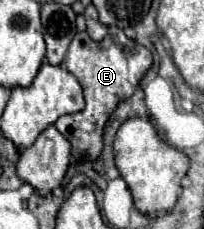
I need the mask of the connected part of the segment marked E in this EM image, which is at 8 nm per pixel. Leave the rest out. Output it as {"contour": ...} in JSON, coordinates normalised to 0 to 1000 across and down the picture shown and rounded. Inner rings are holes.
{"contour":[[[574,109],[534,118],[534,144],[505,179],[456,179],[426,144],[377,144],[338,197],[338,223],[309,258],[309,293],[348,310],[407,380],[417,476],[289,511],[270,555],[348,624],[358,703],[466,703],[505,651],[505,555],[544,493],[574,476],[583,441],[652,415],[691,336],[740,293],[740,223],[672,179],[632,170],[603,127]]]}

